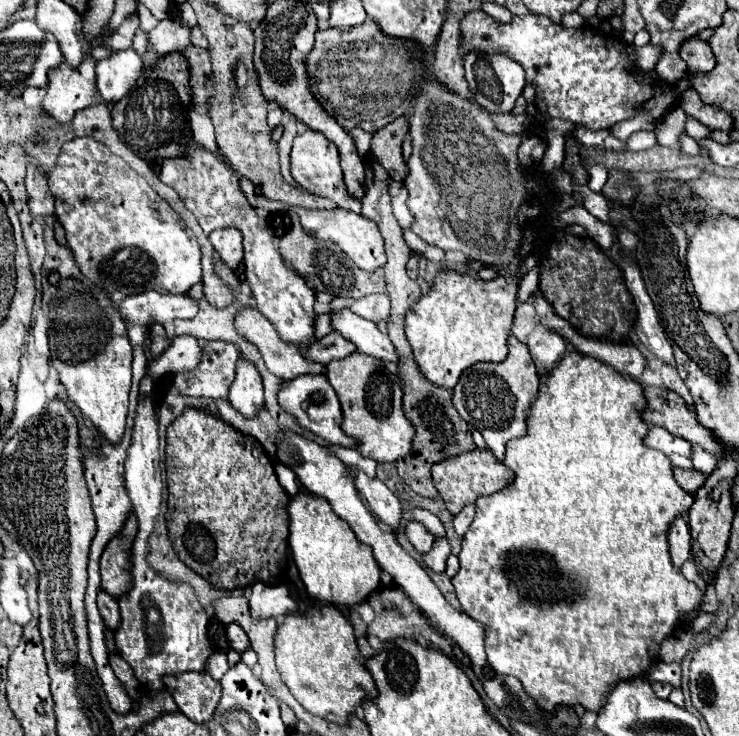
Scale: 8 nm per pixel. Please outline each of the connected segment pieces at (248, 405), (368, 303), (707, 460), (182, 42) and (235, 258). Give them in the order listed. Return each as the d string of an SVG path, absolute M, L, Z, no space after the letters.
M240 360L236 378L230 386L230 402L246 418L254 418L258 408L264 404L264 384L258 368L250 360Z
M368 294L368 296L360 298L356 304L352 304L350 310L372 322L388 320L390 300L388 300L388 294Z
M696 448L694 454L692 454L692 462L694 462L694 468L696 468L698 472L702 472L702 474L708 476L708 474L716 468L718 458L712 456L712 454L708 454L708 452L704 452L702 448Z
M166 18L158 22L154 30L150 30L148 40L154 44L158 54L168 54L174 50L182 52L190 46L190 28L186 28L174 18Z
M220 228L210 234L210 240L214 244L214 250L218 256L232 268L236 270L238 264L242 262L242 236L238 228Z

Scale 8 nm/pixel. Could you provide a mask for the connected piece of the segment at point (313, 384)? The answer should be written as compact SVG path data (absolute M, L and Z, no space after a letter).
M306 374L306 376L298 376L298 378L290 380L290 382L282 382L280 392L278 392L278 402L286 412L294 414L296 420L306 430L322 436L330 444L346 446L346 448L358 448L356 440L350 440L350 436L346 436L344 430L340 430L342 408L340 408L340 402L338 402L338 396L336 396L334 388L330 386L330 382L328 382L328 378L324 374L318 374L318 376Z

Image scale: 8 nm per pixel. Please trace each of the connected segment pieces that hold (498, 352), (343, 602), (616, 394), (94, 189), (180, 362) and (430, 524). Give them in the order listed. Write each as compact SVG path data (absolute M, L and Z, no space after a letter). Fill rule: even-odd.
M528 254L520 264L520 276L498 276L494 280L480 280L454 270L440 270L430 286L430 290L408 310L406 314L406 336L414 350L414 360L422 374L442 388L454 388L462 370L476 362L502 362L508 356L508 336L512 330L512 320L516 312L516 292L518 280L538 264L534 254Z
M298 492L288 502L290 516L290 550L306 586L306 592L328 604L352 608L366 600L366 596L380 584L380 566L372 556L372 548L356 540L356 534L346 520L340 520L328 500L320 500L310 492Z
M576 350L566 352L562 356L562 360L558 360L558 364L542 380L542 386L536 394L536 400L532 402L532 412L528 412L528 432L522 438L508 440L508 444L506 444L504 464L510 470L514 470L514 474L516 474L514 482L496 494L482 496L476 500L476 516L474 516L474 520L462 540L462 550L458 554L460 572L452 578L452 584L456 588L456 596L458 596L464 612L468 616L472 616L474 620L482 622L482 626L484 626L484 646L486 646L490 668L500 674L516 676L522 682L526 694L532 696L536 700L536 704L548 712L554 712L554 708L558 704L564 704L564 706L582 704L586 710L600 712L600 708L606 702L606 694L620 680L640 676L658 661L658 649L662 640L666 636L670 636L674 628L678 628L684 612L696 610L702 602L702 592L696 588L696 584L688 582L680 574L680 570L676 570L672 566L670 552L668 552L668 538L666 538L668 524L676 516L686 516L694 498L692 498L692 494L684 492L676 484L668 456L658 450L652 450L644 444L644 436L650 430L650 426L640 418L644 408L646 408L644 388L636 380L616 372L612 366L608 366L596 358L584 356L582 352L576 352ZM554 572L560 572L560 576L562 576L560 586L562 588L564 586L572 588L572 592L574 592L572 602L556 600L554 604L550 604L550 602L534 602L534 600L528 600L526 596L522 596L522 592L538 592L540 596L536 596L536 598L544 598L542 592L552 592L552 588L554 588Z
M88 136L66 142L56 168L48 172L48 186L56 198L56 216L66 230L66 242L78 258L80 272L90 282L108 288L108 292L124 292L126 296L146 290L186 294L196 282L200 282L200 244L196 242L194 232L140 174L136 174L120 156L112 154L102 142Z
M174 336L170 348L150 364L150 374L160 378L164 374L176 374L196 368L202 358L202 348L194 336Z
M410 508L410 516L412 516L412 520L422 522L436 538L444 538L446 532L444 532L444 526L440 524L440 518L436 514L432 514L428 510L422 510L422 508Z

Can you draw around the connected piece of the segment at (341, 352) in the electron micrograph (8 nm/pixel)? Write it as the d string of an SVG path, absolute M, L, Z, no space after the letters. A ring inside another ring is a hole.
M330 332L320 340L314 340L308 350L306 350L306 358L312 362L320 362L320 364L330 364L332 360L342 360L348 354L352 354L356 350L356 346L350 340L344 340L344 336L340 336L338 332Z

